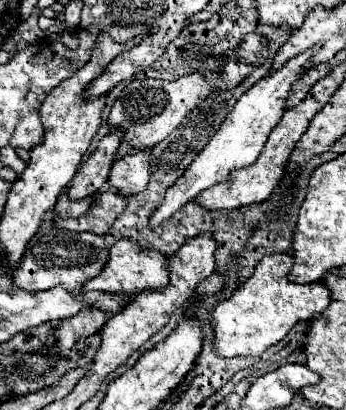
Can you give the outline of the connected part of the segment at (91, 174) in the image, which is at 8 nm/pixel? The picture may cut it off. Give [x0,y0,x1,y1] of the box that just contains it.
[66,129,122,199]

